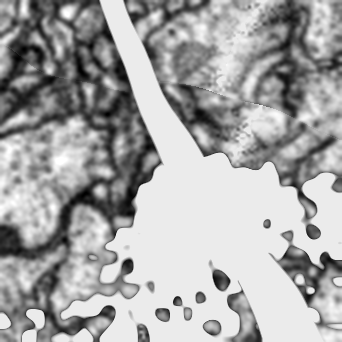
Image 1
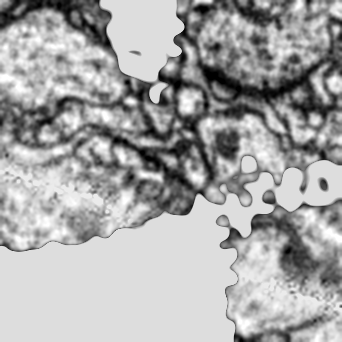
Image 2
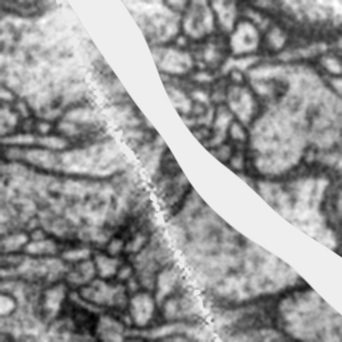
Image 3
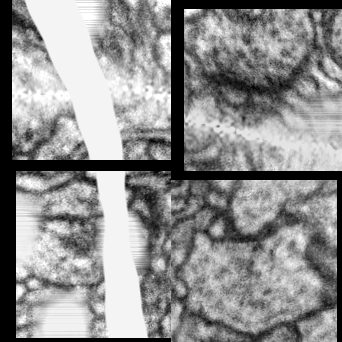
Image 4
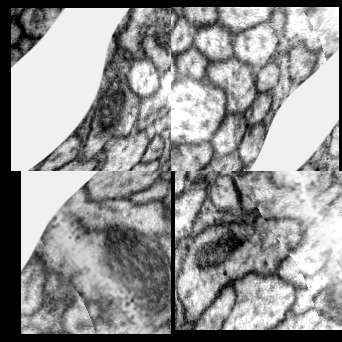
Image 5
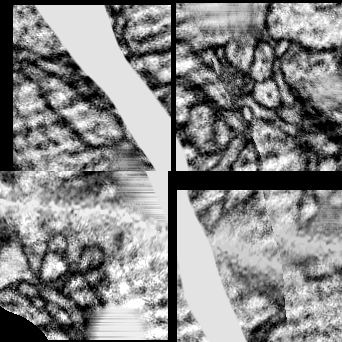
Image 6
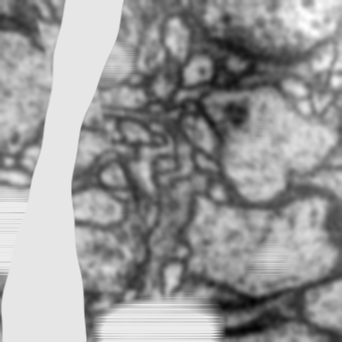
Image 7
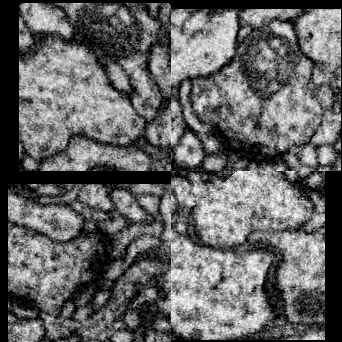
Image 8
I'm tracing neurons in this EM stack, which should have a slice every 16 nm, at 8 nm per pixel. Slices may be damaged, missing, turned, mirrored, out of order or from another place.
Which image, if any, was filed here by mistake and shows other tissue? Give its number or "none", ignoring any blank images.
5

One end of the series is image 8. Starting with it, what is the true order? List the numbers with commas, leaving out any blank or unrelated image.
8, 6, 3, 7, 4, 2, 1

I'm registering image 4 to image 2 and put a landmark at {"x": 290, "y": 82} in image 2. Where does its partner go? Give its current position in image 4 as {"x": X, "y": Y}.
{"x": 290, "y": 75}

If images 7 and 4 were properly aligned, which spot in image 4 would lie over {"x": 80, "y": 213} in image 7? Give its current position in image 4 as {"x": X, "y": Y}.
{"x": 57, "y": 210}

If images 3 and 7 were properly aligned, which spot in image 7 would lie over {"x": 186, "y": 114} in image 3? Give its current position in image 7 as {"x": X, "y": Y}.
{"x": 147, "y": 144}

